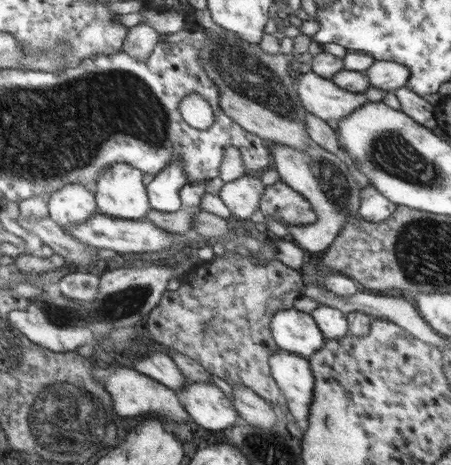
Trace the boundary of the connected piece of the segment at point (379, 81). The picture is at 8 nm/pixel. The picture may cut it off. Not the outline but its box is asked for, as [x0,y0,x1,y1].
[363,61,410,90]

